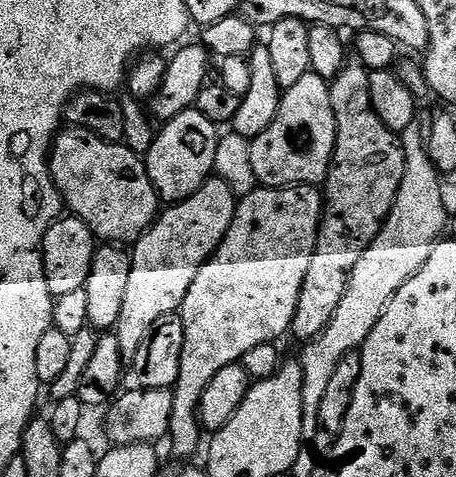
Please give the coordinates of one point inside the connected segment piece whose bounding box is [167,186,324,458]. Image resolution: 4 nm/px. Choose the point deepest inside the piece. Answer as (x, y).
(246, 295)

